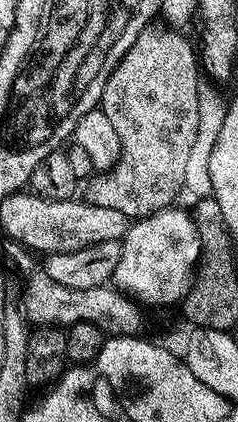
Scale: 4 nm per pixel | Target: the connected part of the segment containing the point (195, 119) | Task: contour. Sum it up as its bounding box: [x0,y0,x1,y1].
[86,24,202,220]

